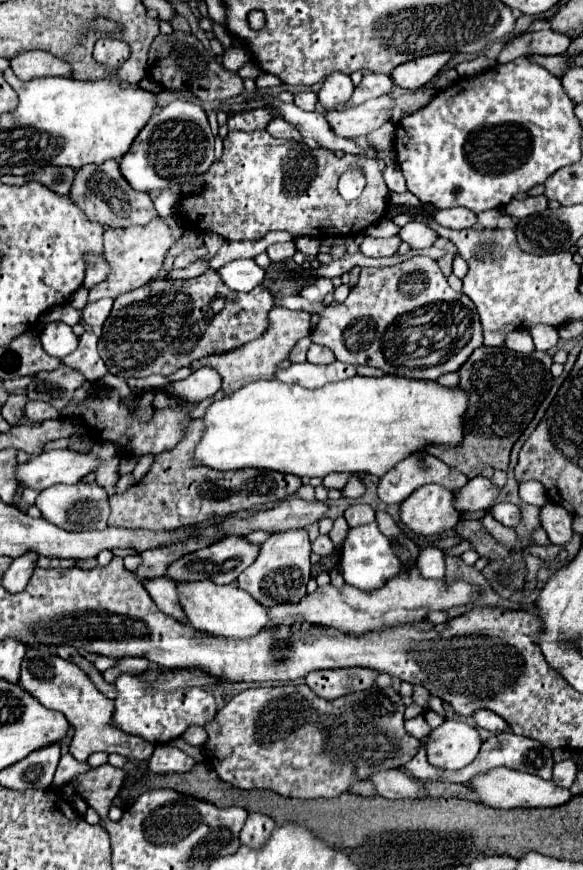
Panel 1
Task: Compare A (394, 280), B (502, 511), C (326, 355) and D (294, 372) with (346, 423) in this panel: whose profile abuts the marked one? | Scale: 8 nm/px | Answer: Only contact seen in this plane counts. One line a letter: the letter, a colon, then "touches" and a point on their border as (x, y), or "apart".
A: touches (410, 378)
B: apart
C: apart
D: touches (313, 388)

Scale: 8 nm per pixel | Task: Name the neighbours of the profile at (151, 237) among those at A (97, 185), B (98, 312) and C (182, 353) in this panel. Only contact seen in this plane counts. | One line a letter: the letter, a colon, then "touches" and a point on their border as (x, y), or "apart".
A: touches (131, 225)
B: touches (100, 298)
C: touches (134, 289)

